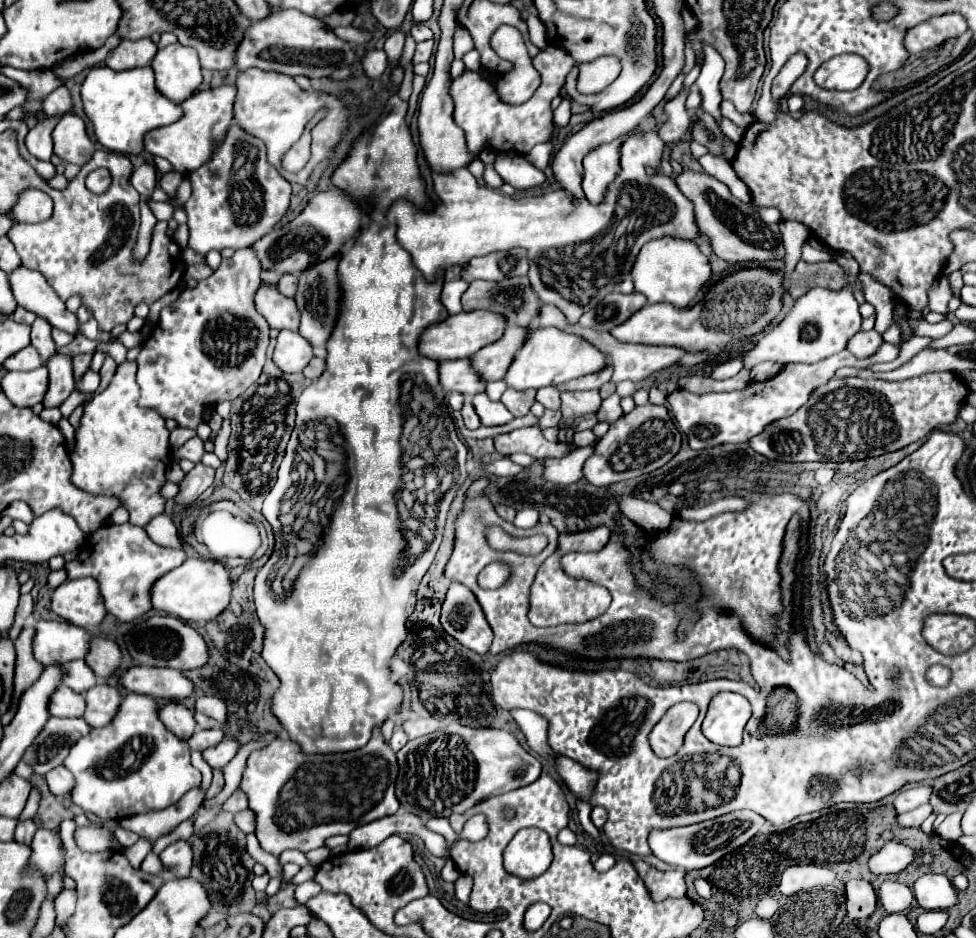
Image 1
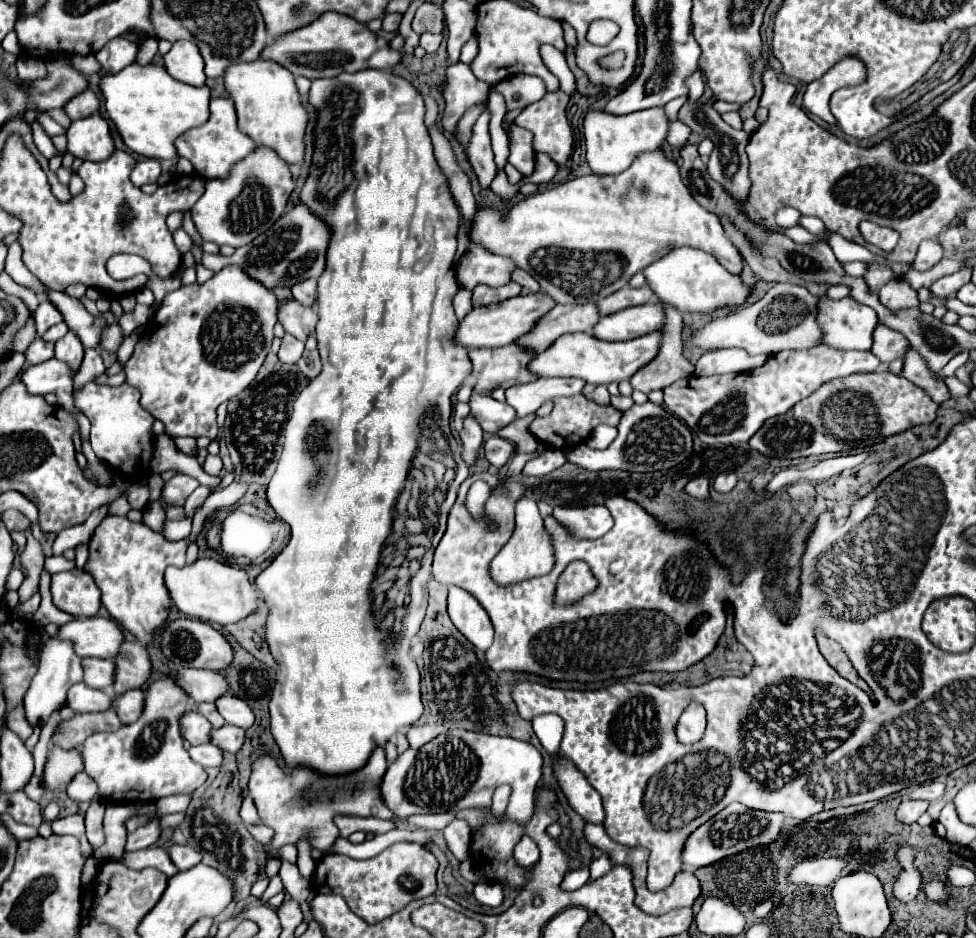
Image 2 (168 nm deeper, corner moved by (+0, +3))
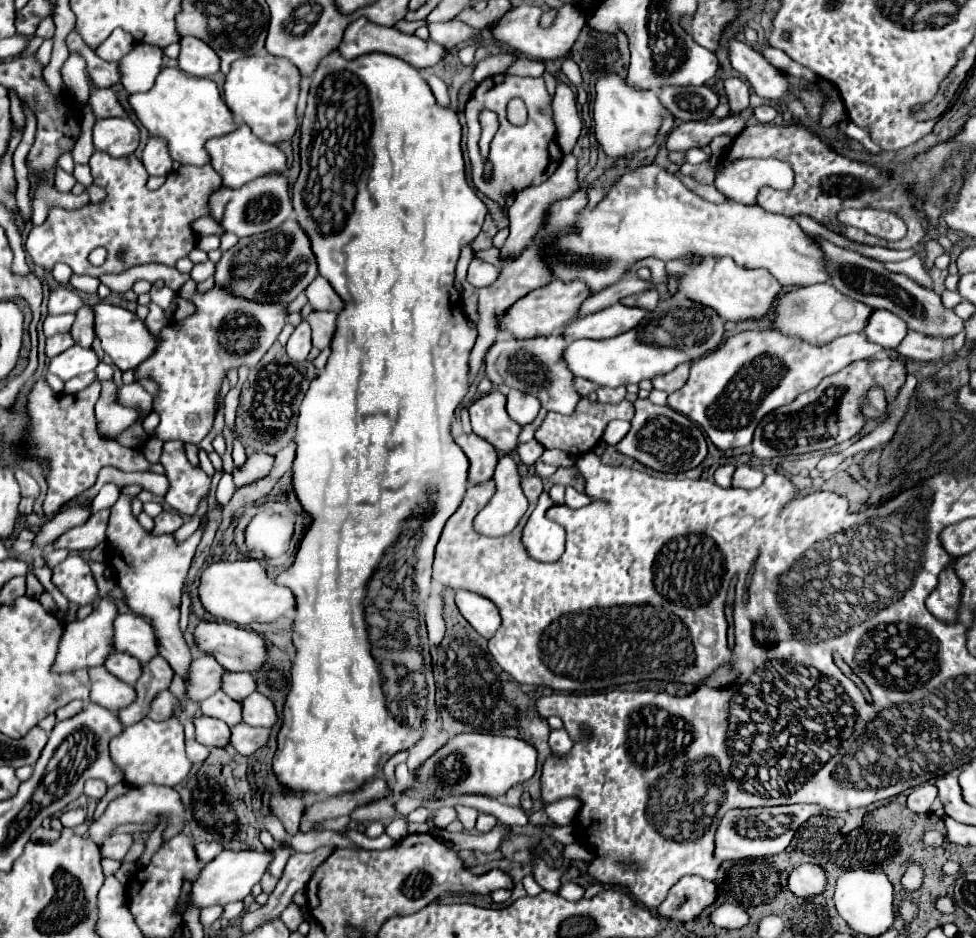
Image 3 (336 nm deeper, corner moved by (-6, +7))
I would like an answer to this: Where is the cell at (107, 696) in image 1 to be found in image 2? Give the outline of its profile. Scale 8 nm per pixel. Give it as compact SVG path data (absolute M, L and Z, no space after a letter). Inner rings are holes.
M129 690L123 696L115 696L115 710L123 724L131 724L143 714L143 698L145 690Z

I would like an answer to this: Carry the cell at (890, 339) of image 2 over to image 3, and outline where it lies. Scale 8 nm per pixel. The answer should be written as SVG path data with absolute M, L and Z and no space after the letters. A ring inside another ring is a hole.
M909 330L907 336L903 338L903 342L895 348L895 352L899 356L911 358L911 360L939 360L943 356L943 346L945 342L941 342L939 338L929 338L923 336L919 332Z

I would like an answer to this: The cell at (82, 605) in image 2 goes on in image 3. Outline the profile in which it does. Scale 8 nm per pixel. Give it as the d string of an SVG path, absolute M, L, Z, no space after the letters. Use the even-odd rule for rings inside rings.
M69 556L65 562L53 568L53 584L61 594L77 606L93 604L99 596L97 582L87 566L87 560L81 556Z

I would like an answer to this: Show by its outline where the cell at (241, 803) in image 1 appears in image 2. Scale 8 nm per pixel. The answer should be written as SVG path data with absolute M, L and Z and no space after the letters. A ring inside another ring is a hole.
M249 796L243 800L243 806L241 806L241 816L243 816L243 820L245 820L245 824L247 824L247 826L259 824L259 816L257 816L255 804L251 802L251 798L249 798Z

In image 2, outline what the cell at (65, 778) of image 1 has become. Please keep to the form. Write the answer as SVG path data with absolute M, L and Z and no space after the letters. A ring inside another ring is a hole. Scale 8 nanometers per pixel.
M81 772L67 784L67 794L75 802L93 802L97 796L95 780L91 780L89 774Z

